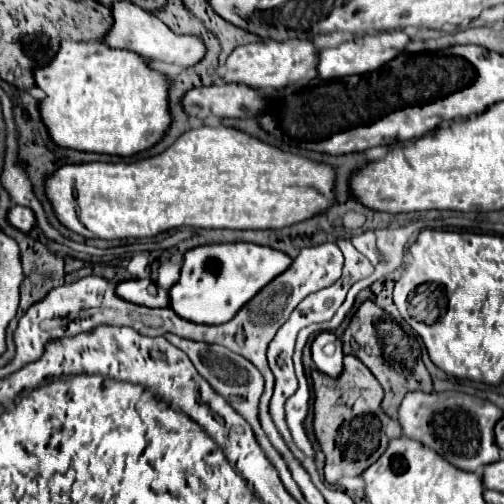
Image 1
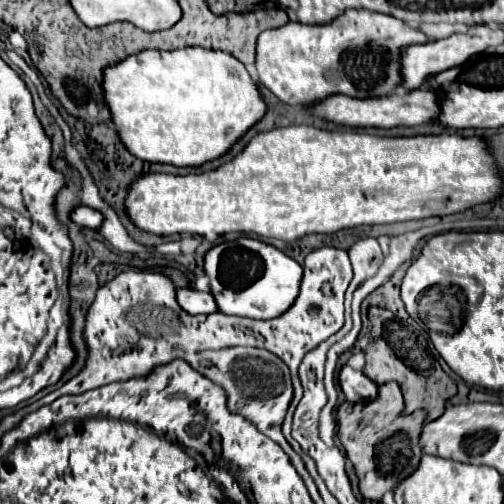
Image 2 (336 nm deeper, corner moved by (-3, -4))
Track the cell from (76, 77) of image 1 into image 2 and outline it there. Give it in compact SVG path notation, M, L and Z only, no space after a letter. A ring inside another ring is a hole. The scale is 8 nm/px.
M190 46L172 52L144 50L104 70L104 98L124 146L146 162L202 166L226 152L266 114L266 102L246 66L222 50Z

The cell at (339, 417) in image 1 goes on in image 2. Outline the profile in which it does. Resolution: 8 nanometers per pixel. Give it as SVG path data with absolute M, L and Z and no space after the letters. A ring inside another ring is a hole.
M396 382L380 386L378 396L370 404L342 404L338 408L338 436L346 448L346 456L356 468L360 480L360 492L368 500L382 500L382 496L398 486L406 476L418 468L422 450L418 438L424 426L426 414L422 410L406 416L404 398Z

